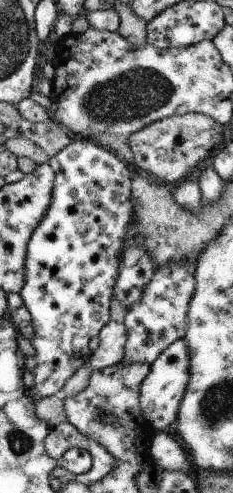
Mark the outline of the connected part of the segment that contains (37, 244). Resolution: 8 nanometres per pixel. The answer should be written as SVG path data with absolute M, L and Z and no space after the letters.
M72 136L71 142L50 157L47 164L53 171L49 204L25 245L23 285L17 293L33 329L28 339L34 348L35 366L31 371L34 380L27 388L27 396L34 403L45 397L60 396L64 382L88 363L92 354L88 342L109 320L112 290L133 214L129 202L132 166L93 140Z

